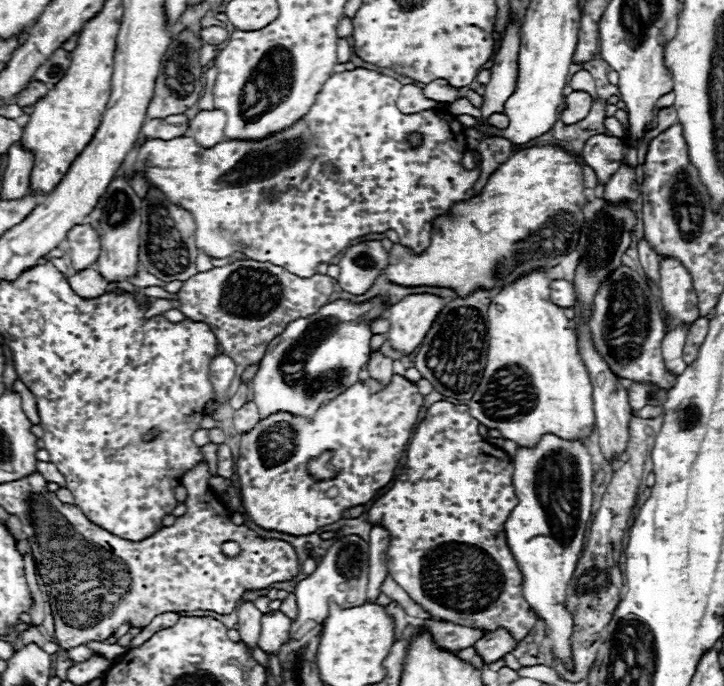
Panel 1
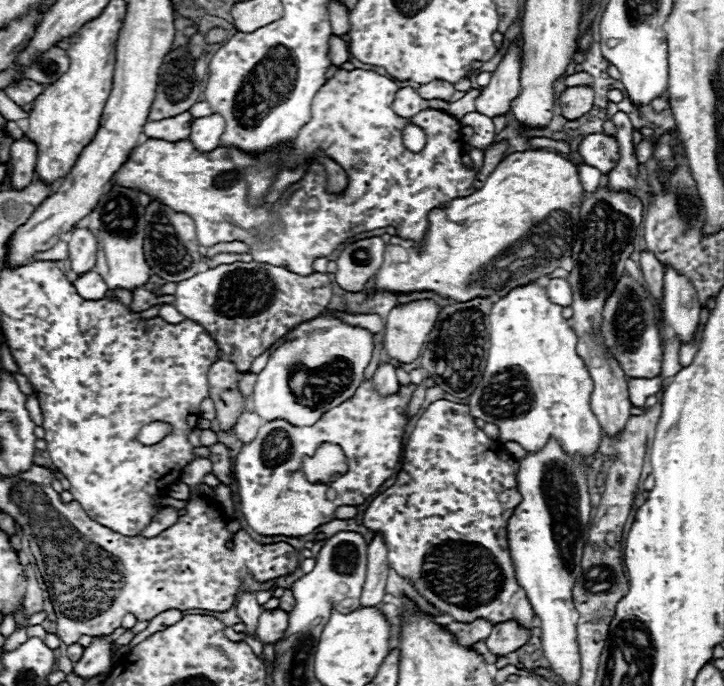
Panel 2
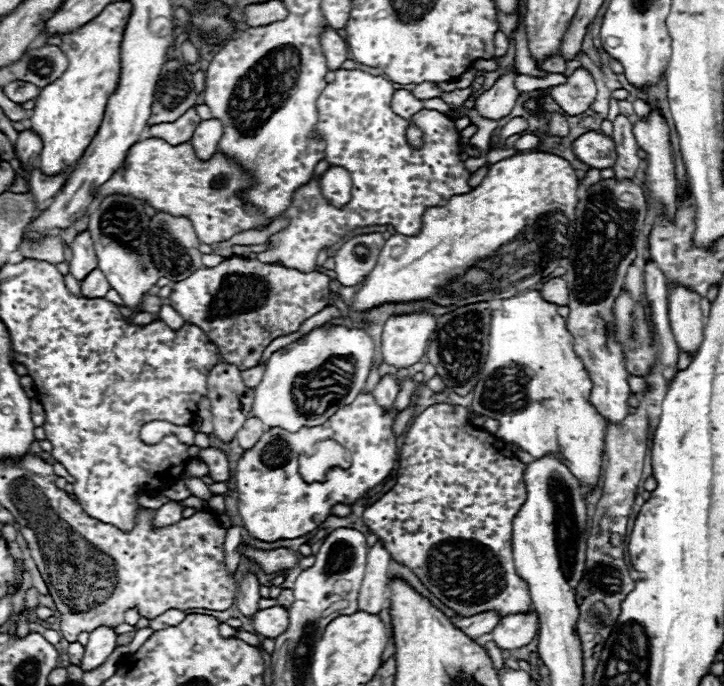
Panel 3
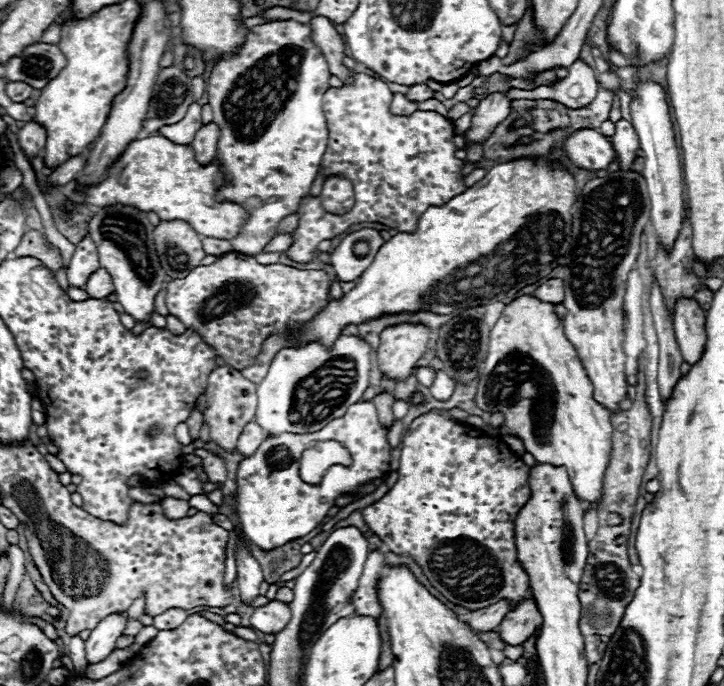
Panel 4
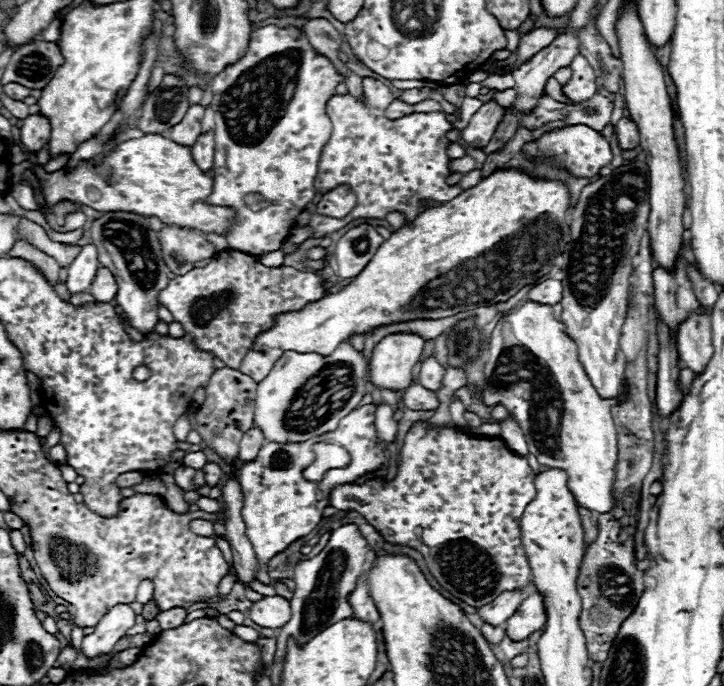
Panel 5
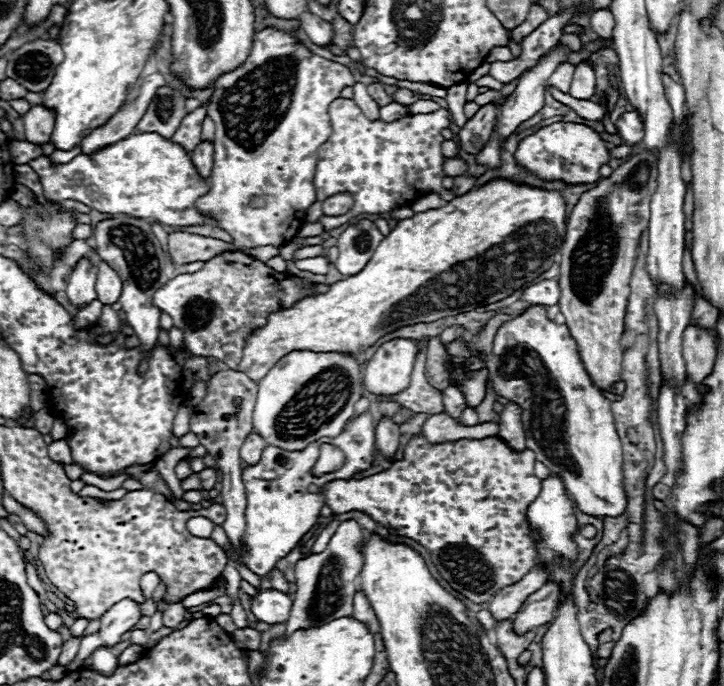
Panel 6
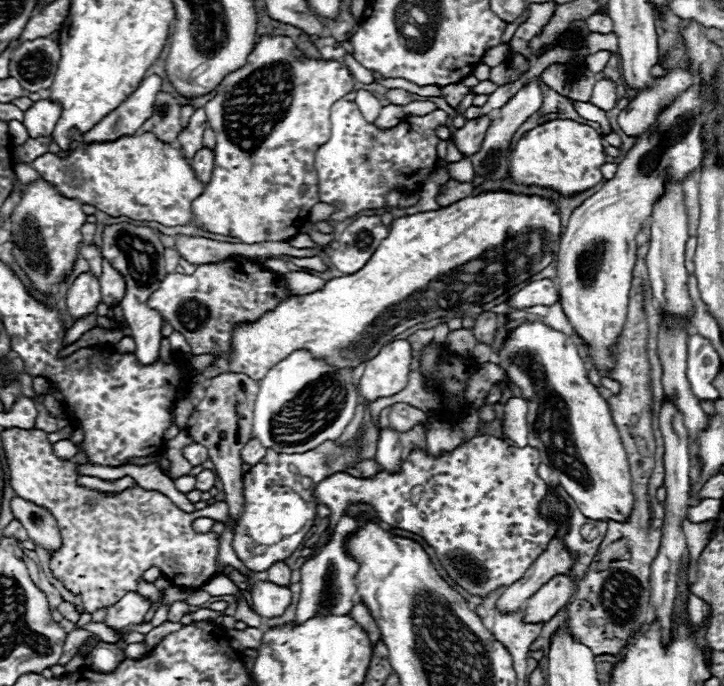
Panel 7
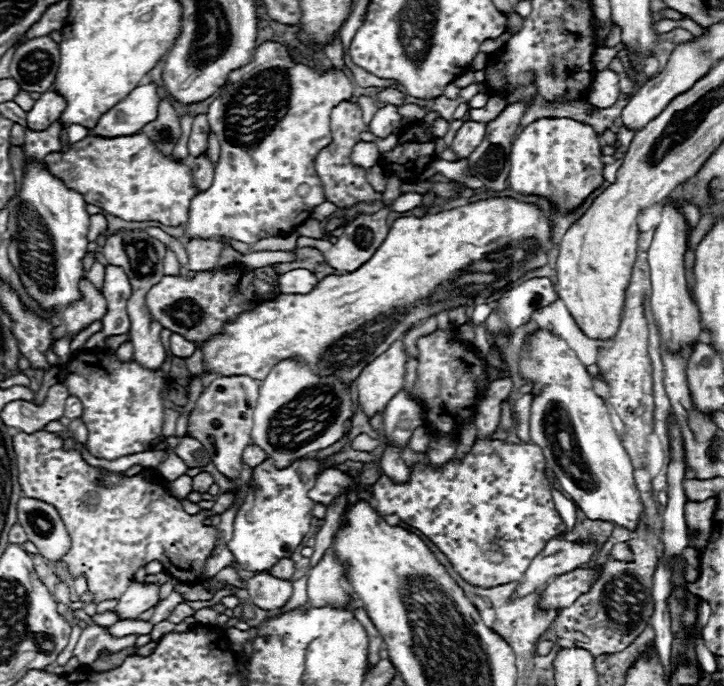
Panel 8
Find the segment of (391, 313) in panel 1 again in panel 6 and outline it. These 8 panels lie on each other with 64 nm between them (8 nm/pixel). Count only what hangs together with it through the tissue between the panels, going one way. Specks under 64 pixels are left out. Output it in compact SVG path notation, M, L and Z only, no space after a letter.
M394 338L390 342L384 342L374 356L368 360L364 368L364 386L372 394L398 394L410 384L410 372L416 362L416 356L420 352L420 346L416 340L410 338Z

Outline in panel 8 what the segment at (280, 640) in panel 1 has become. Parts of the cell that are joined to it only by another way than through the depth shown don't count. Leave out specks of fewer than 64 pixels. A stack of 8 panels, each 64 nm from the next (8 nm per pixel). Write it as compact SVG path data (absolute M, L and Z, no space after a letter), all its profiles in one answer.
M258 574L246 582L246 592L252 604L262 610L280 610L292 596L292 582L278 580L270 574Z

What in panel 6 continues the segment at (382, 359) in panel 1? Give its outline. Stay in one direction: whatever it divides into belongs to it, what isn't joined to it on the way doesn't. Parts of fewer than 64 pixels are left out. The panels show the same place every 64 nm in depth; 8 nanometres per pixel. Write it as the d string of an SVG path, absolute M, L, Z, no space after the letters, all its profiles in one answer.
M388 416L380 418L380 422L376 426L376 446L378 446L378 452L388 456L388 458L394 458L394 452L398 450L398 438L400 438L398 424L394 424L392 418L388 418Z

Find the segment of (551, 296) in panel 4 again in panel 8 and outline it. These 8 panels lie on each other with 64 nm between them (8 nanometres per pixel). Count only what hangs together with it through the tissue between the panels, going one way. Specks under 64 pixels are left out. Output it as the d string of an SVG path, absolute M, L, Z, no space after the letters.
M548 278L526 280L524 284L516 286L500 298L500 312L494 312L490 316L490 322L494 324L490 328L500 330L504 324L508 328L516 328L528 322L528 314L532 314L536 308L548 306L556 300L558 294Z

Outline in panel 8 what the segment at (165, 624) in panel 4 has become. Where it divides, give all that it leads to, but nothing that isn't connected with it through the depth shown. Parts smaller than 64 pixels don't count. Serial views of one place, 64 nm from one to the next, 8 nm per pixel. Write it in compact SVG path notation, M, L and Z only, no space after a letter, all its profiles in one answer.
M182 602L182 604L178 604L176 608L174 608L174 612L168 616L168 620L170 622L174 622L174 624L178 624L178 622L182 622L186 617L193 616L195 610L193 610L187 603Z

